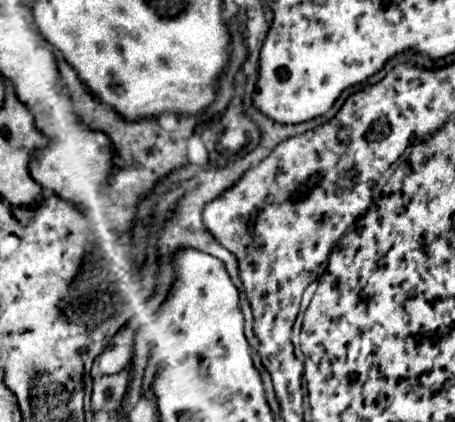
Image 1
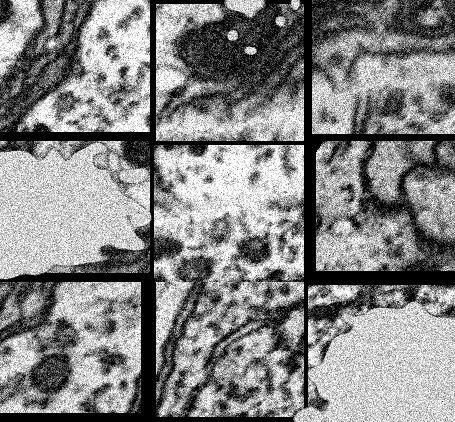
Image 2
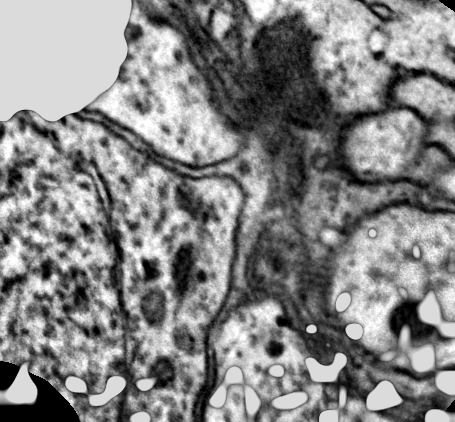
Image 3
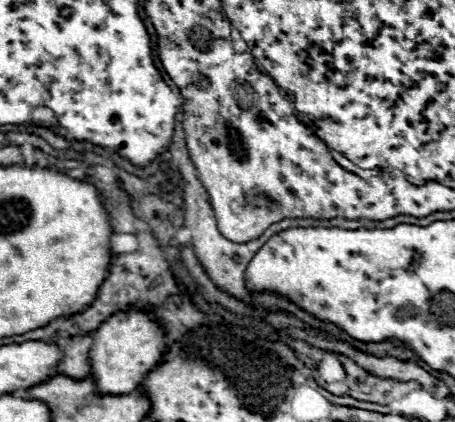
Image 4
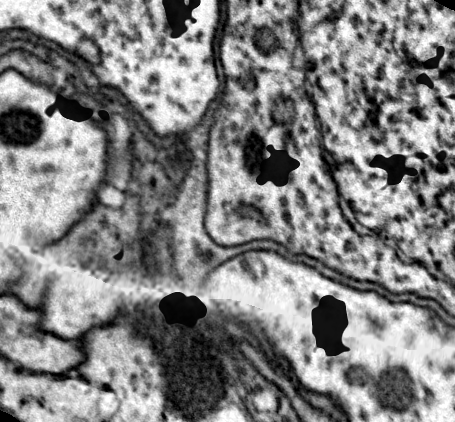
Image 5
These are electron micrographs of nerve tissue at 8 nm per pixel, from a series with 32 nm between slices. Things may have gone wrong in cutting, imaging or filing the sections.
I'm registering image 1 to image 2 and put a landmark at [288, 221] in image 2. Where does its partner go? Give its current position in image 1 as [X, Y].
[391, 87]

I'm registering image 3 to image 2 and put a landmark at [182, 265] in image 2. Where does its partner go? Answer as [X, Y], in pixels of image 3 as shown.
[160, 297]

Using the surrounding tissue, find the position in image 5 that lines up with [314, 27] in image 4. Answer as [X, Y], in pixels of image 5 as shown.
[373, 76]

